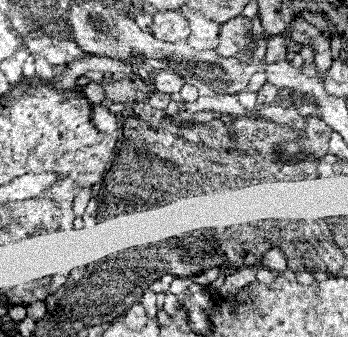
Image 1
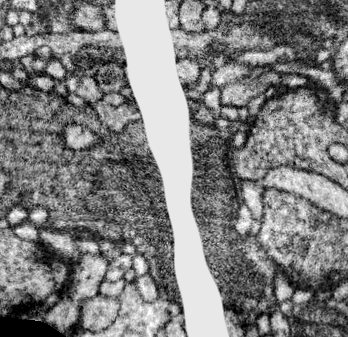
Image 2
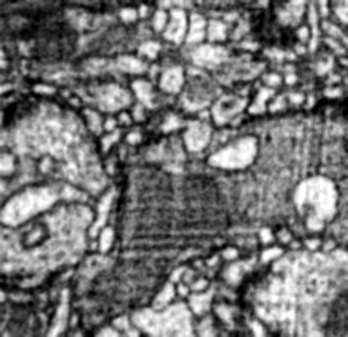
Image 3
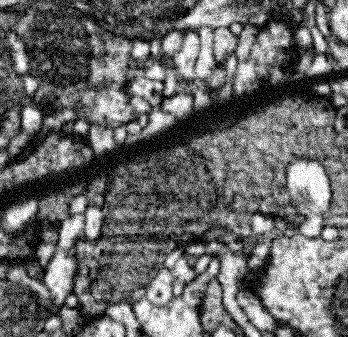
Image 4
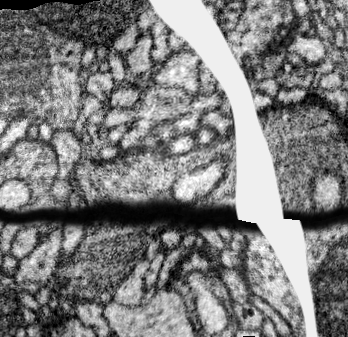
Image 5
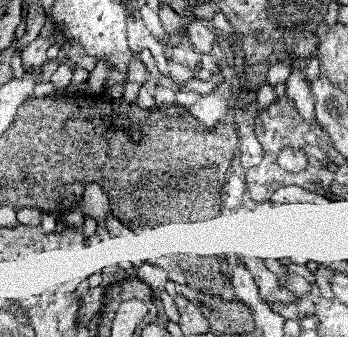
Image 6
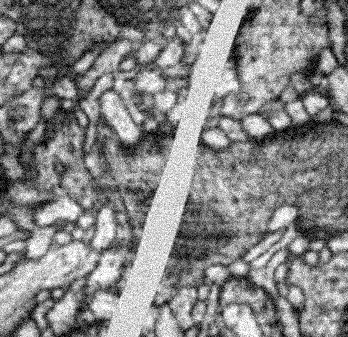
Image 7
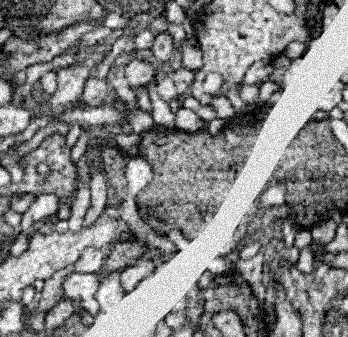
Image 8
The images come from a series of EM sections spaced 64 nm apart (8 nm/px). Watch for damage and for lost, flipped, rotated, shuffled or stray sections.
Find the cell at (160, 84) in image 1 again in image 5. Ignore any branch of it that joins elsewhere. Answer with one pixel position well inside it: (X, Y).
(124, 96)

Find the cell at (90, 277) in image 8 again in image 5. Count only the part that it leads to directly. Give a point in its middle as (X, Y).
(92, 315)

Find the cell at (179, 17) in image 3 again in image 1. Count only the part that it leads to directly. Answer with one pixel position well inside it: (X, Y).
(170, 27)

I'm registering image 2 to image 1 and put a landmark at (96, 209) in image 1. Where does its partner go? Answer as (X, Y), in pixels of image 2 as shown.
(234, 208)

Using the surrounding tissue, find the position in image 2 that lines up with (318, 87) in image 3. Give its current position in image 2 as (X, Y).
(1, 63)

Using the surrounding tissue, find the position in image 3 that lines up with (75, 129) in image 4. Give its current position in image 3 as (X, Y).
(67, 103)

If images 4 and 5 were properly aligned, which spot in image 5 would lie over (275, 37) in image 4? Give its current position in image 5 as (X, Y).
(266, 10)

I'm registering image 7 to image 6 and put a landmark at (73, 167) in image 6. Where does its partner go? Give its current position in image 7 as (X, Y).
(301, 198)

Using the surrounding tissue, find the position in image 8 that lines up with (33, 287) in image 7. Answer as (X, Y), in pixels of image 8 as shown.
(21, 283)

